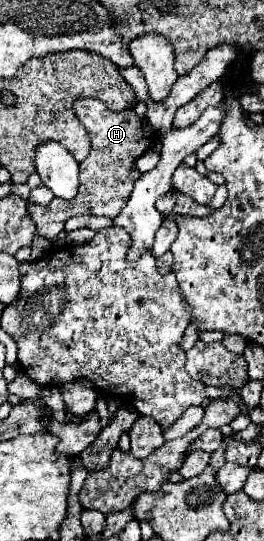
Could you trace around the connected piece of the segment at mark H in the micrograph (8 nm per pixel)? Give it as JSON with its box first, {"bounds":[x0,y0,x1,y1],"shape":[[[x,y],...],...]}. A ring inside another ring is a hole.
{"bounds":[28,98,158,239],"shape":[[[79,98],[74,101],[74,113],[78,121],[84,125],[90,137],[90,153],[80,163],[80,189],[72,201],[52,199],[48,207],[38,207],[34,203],[28,205],[28,213],[38,227],[38,235],[46,239],[54,239],[56,231],[62,231],[62,223],[76,215],[104,215],[116,217],[120,213],[128,193],[132,191],[132,181],[140,177],[138,171],[132,169],[134,159],[144,155],[158,139],[152,137],[152,129],[142,117],[136,117],[134,109],[128,111],[112,111],[104,103],[92,98]]]}

